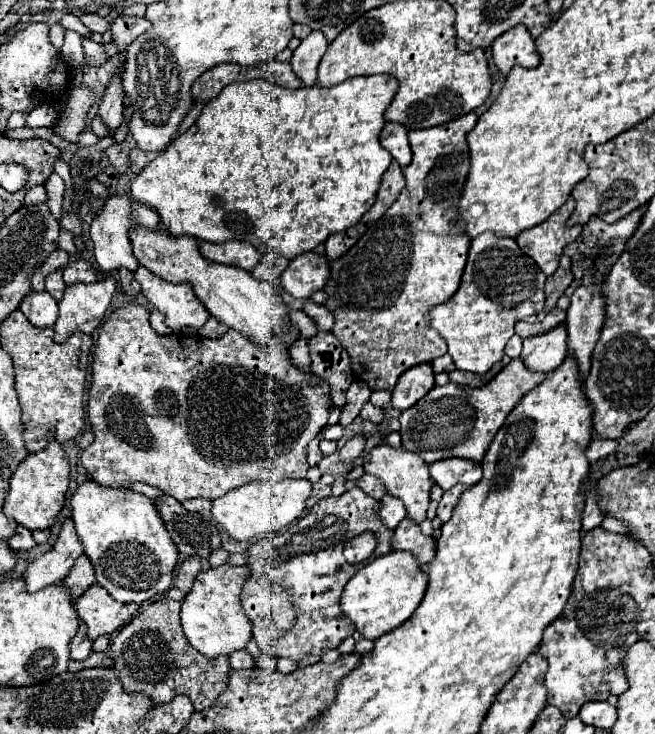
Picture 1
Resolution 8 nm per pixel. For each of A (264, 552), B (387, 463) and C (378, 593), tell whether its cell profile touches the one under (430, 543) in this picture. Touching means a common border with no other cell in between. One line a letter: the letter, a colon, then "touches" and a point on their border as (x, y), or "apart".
A: touches (391, 539)
B: touches (413, 521)
C: touches (410, 553)

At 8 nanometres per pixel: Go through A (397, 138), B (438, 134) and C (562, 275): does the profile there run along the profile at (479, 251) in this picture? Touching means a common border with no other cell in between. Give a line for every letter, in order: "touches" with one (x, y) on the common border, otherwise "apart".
A: apart
B: touches (448, 299)
C: touches (544, 297)

